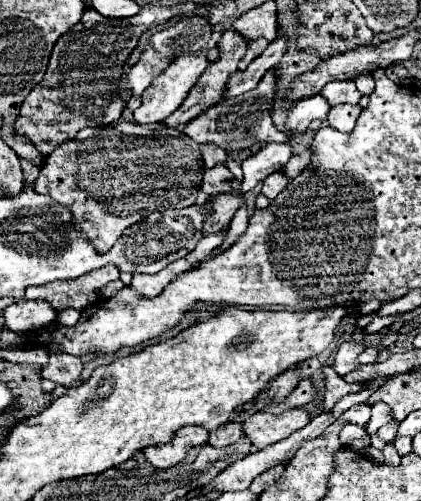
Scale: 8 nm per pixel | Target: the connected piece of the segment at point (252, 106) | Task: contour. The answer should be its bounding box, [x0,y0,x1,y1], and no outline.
[184,70,290,152]

